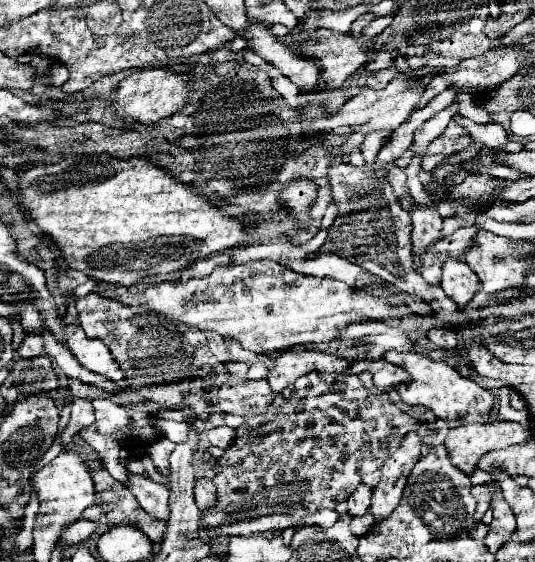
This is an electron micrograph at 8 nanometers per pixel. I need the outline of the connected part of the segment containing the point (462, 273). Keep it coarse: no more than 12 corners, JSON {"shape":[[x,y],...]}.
{"shape":[[459,258],[441,266],[441,288],[463,308],[481,288],[477,274]]}

